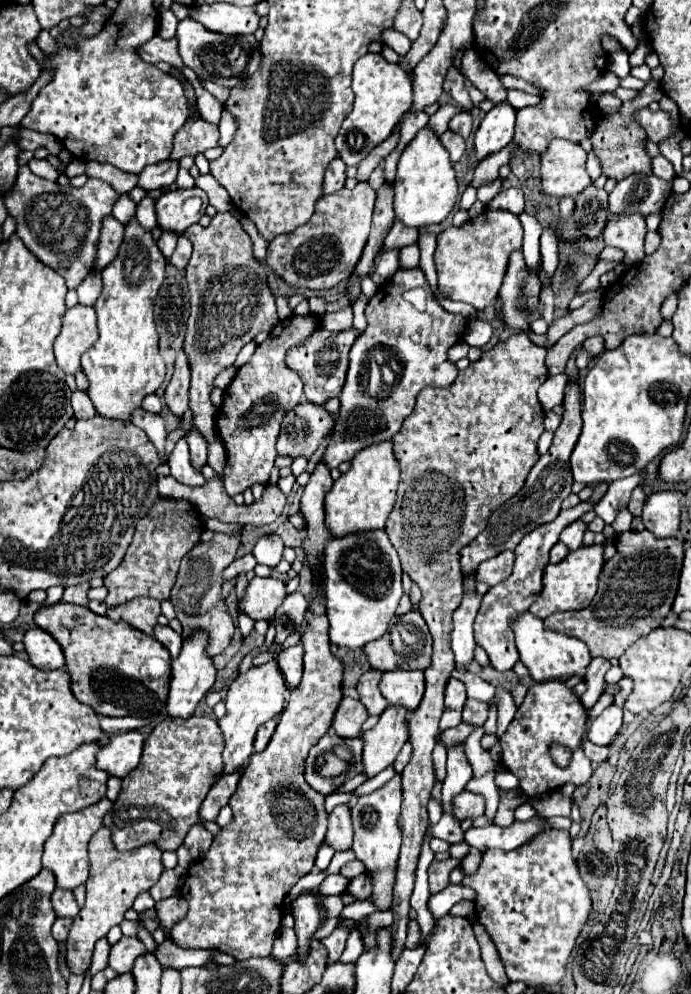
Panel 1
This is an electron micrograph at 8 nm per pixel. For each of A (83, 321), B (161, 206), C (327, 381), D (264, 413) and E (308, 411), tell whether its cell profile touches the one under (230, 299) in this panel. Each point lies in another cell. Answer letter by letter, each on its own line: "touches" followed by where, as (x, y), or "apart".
A: apart
B: touches (188, 227)
C: apart
D: touches (215, 424)
E: apart

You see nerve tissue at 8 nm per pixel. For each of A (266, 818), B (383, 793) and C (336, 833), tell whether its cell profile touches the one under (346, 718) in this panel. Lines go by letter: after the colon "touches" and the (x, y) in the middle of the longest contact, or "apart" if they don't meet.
A: touches (335, 711)
B: apart
C: apart

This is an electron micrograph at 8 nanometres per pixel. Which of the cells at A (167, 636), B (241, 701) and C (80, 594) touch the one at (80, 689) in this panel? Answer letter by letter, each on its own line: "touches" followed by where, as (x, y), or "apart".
A: touches (163, 645)
B: apart
C: touches (74, 603)

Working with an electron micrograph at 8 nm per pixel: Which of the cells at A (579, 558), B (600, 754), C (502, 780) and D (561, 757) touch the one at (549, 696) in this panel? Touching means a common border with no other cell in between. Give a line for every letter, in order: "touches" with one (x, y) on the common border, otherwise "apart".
A: apart
B: touches (584, 752)
C: touches (514, 775)
D: touches (552, 754)

